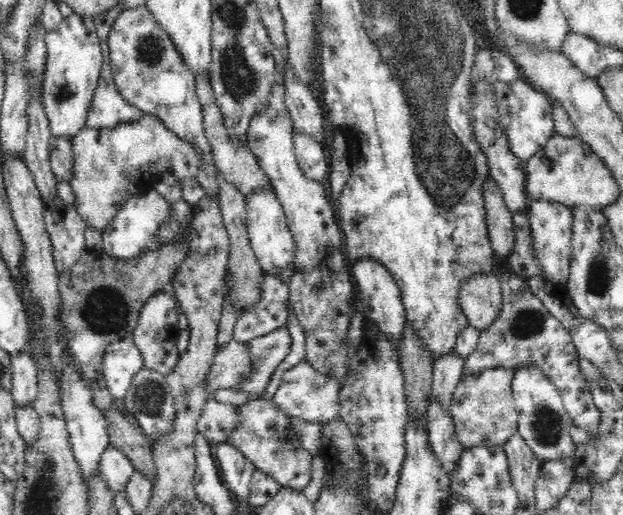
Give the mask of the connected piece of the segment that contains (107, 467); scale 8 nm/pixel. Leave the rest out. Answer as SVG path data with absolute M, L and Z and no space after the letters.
M109 446L108 450L102 455L100 472L111 493L117 494L126 491L127 484L133 477L135 468L127 456Z

